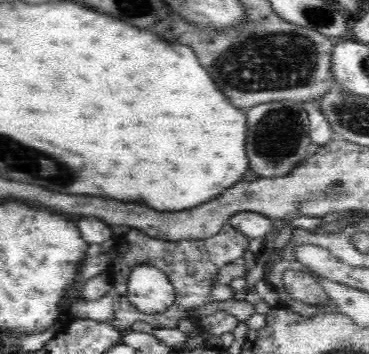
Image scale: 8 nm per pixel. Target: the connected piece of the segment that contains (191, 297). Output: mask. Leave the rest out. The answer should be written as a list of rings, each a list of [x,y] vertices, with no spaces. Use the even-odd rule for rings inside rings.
[[[229,223],[215,236],[201,240],[178,240],[166,241],[156,240],[147,236],[144,232],[132,227],[128,234],[117,239],[117,258],[109,266],[107,276],[111,281],[114,312],[110,324],[123,333],[138,320],[150,324],[152,328],[176,328],[180,320],[190,319],[202,332],[209,336],[233,332],[239,321],[233,315],[220,311],[213,315],[193,318],[190,312],[196,308],[214,302],[211,298],[213,287],[218,283],[219,271],[228,264],[244,258],[246,248],[250,246],[250,239],[238,230],[235,230]],[[138,264],[154,265],[168,276],[174,286],[176,297],[175,302],[166,311],[158,314],[146,314],[140,312],[130,301],[128,301],[128,277],[132,269]]]

